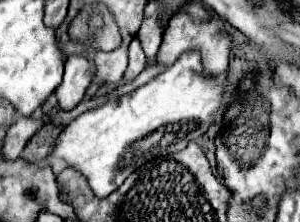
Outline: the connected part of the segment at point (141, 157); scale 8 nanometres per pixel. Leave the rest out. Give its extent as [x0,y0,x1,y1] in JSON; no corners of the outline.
[47,53,221,199]

